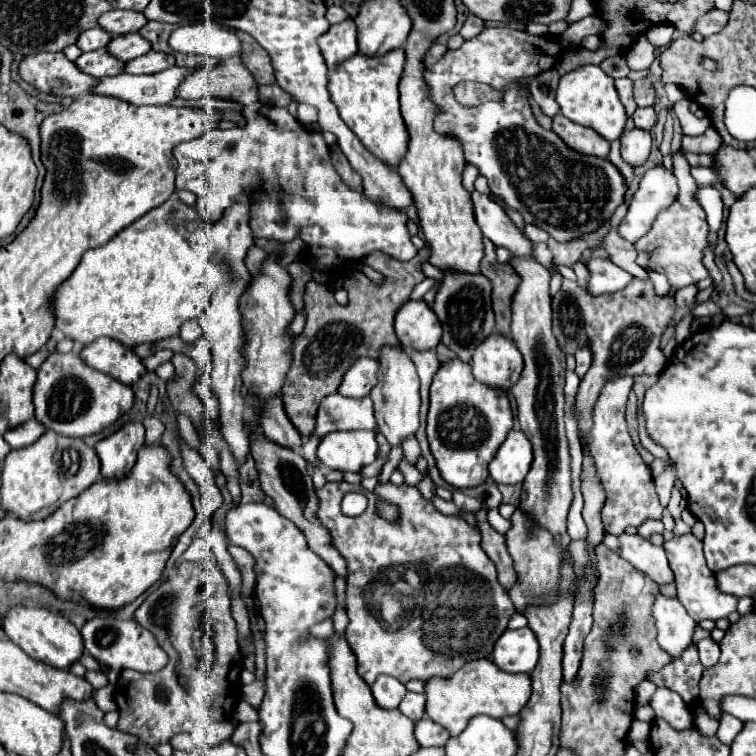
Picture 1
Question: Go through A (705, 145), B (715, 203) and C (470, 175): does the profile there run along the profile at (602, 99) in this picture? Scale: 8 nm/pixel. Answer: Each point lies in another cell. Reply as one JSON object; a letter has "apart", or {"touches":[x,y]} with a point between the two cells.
{"A":"apart","B":"apart","C":"apart"}

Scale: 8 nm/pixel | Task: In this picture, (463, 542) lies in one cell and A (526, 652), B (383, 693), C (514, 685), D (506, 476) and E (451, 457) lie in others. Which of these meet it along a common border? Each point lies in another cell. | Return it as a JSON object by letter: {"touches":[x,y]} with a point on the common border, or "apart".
{"A":{"touches":[495,642]},"B":{"touches":[391,676]},"C":{"touches":[458,668]},"D":"apart","E":"apart"}

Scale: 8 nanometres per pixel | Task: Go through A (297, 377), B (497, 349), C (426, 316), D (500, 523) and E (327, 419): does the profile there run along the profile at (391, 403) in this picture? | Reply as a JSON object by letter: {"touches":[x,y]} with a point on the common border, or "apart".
{"A":{"touches":[383,345]},"B":"apart","C":{"touches":[403,348]},"D":"apart","E":{"touches":[373,410]}}

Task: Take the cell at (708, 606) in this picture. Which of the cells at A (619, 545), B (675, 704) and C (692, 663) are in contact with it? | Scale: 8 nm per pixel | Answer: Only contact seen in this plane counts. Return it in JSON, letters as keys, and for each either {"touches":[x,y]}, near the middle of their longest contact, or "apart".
{"A":{"touches":[668,562]},"B":"apart","C":"apart"}

